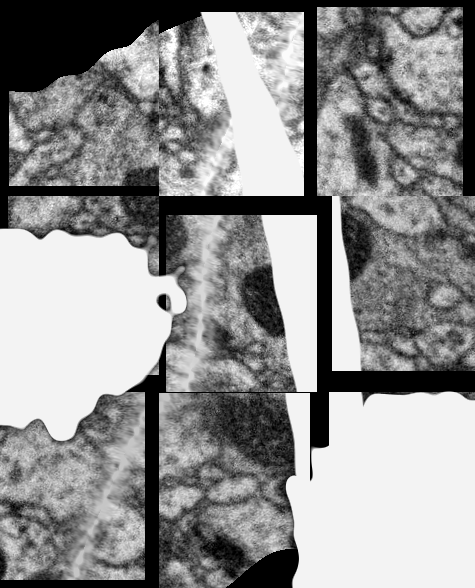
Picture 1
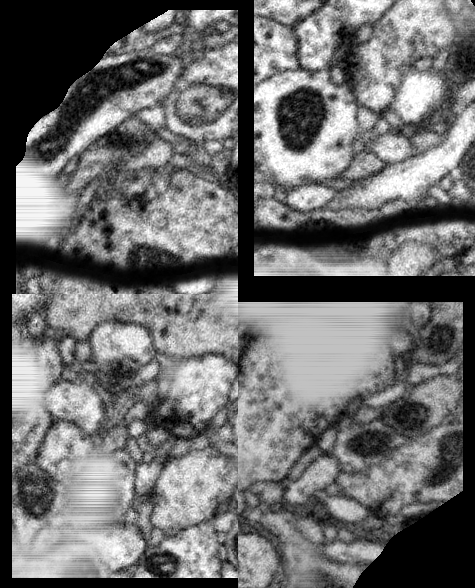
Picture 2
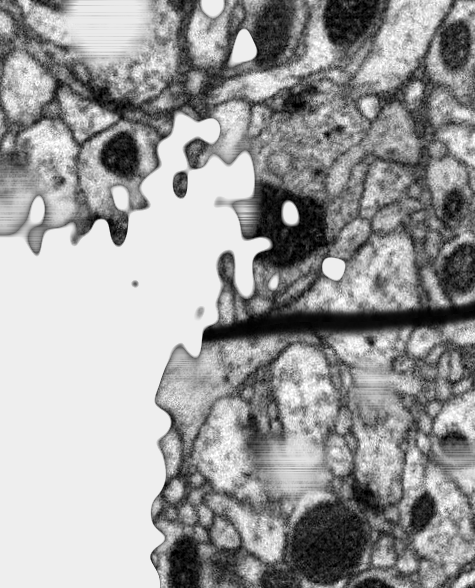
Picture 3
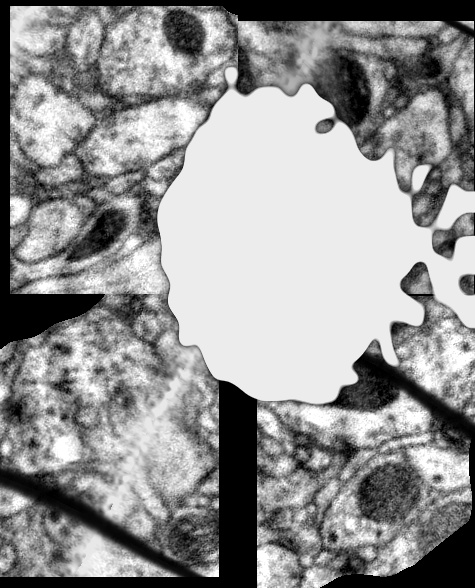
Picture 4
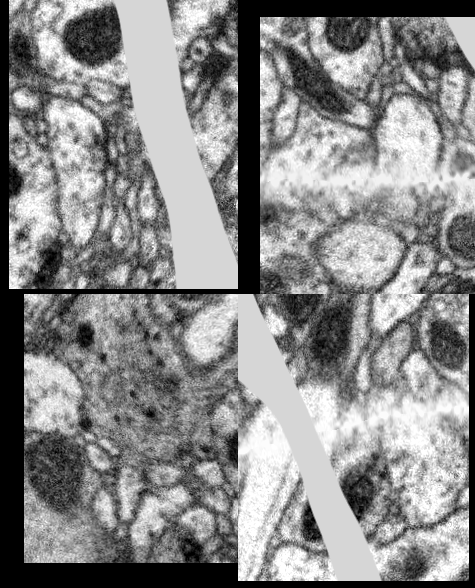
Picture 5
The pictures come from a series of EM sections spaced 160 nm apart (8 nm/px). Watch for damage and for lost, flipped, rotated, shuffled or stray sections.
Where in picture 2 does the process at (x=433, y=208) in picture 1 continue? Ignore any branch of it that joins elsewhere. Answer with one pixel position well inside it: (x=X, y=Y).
(x=309, y=197)

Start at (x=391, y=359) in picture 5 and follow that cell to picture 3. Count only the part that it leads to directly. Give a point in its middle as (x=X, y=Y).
(x=392, y=137)

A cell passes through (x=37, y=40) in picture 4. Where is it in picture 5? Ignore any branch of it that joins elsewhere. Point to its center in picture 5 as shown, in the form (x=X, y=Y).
(x=286, y=115)

